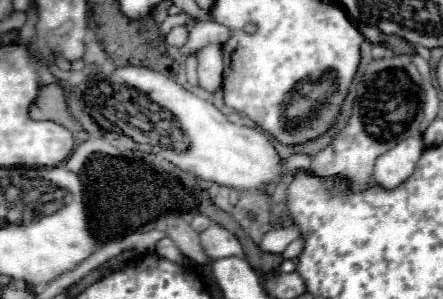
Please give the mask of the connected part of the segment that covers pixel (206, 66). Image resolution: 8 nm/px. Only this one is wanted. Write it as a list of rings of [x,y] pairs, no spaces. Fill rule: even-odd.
[[[208,45],[198,51],[198,85],[208,91],[216,93],[222,85],[222,45]]]

